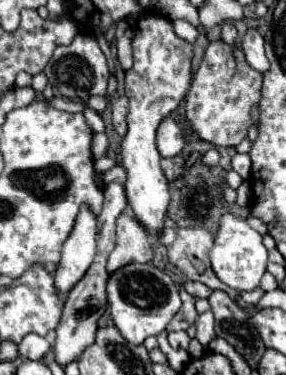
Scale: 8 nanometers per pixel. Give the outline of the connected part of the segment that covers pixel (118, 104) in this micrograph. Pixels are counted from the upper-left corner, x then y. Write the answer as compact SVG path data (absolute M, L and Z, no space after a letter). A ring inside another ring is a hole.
M117 97L111 101L111 111L113 111L113 125L115 125L115 131L123 137L125 131L127 131L127 123L125 123L125 117L127 117L127 97Z

